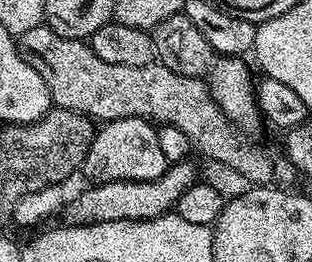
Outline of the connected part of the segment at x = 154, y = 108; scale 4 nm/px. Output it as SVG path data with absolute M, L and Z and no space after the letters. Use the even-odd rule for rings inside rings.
M46 26L27 30L17 36L17 45L21 58L41 74L45 86L49 86L52 105L56 108L68 108L79 112L83 116L91 117L95 122L120 120L121 118L141 118L149 120L156 126L168 124L177 126L189 138L192 149L196 153L208 156L227 168L232 168L239 176L244 176L251 186L271 186L289 172L286 155L274 152L271 148L262 148L255 140L250 140L248 133L240 129L238 124L223 113L221 106L211 96L210 87L200 77L177 74L161 63L146 64L145 66L113 66L113 62L101 62L97 54L93 54L90 43L61 38L61 34L53 34L53 30Z

